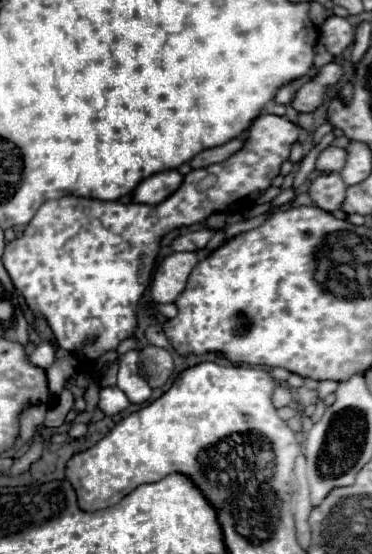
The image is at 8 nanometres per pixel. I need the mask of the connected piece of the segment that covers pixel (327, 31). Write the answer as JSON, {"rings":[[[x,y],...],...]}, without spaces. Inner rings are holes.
{"rings":[[[331,16],[321,26],[319,44],[323,44],[333,56],[339,56],[347,46],[353,44],[353,38],[355,34],[353,34],[353,26],[349,24],[349,20]]]}

